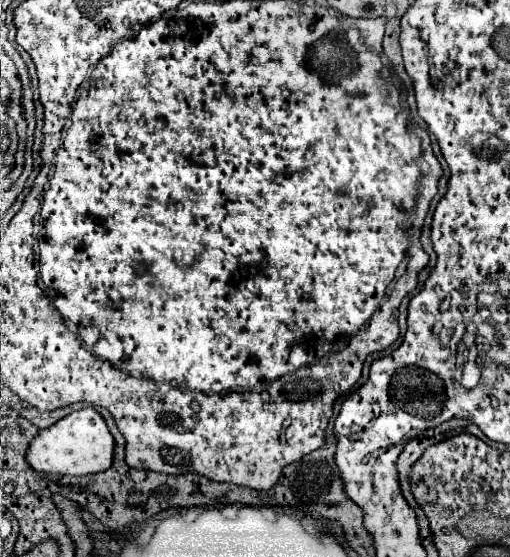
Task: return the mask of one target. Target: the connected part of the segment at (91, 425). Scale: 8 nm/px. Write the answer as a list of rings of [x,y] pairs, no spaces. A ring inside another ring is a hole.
[[[88,407],[74,411],[54,423],[48,429],[42,429],[30,443],[26,459],[30,467],[38,473],[56,473],[56,475],[90,475],[100,473],[112,467],[114,461],[114,437],[106,427],[104,417]]]

